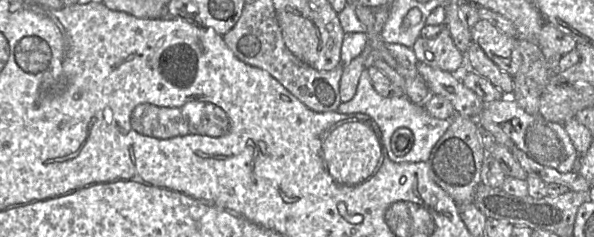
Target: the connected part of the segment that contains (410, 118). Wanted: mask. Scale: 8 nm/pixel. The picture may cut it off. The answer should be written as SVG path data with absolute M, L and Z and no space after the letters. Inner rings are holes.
M364 68L361 72L353 98L347 102L341 102L336 111L343 114L362 113L369 116L379 128L390 159L397 163L427 162L433 147L451 124L451 119L438 119L431 116L423 106L413 103L405 95L393 98L381 96L372 86L367 68ZM399 128L408 128L411 130L413 144L404 154L393 154L390 146L391 138L395 130Z

